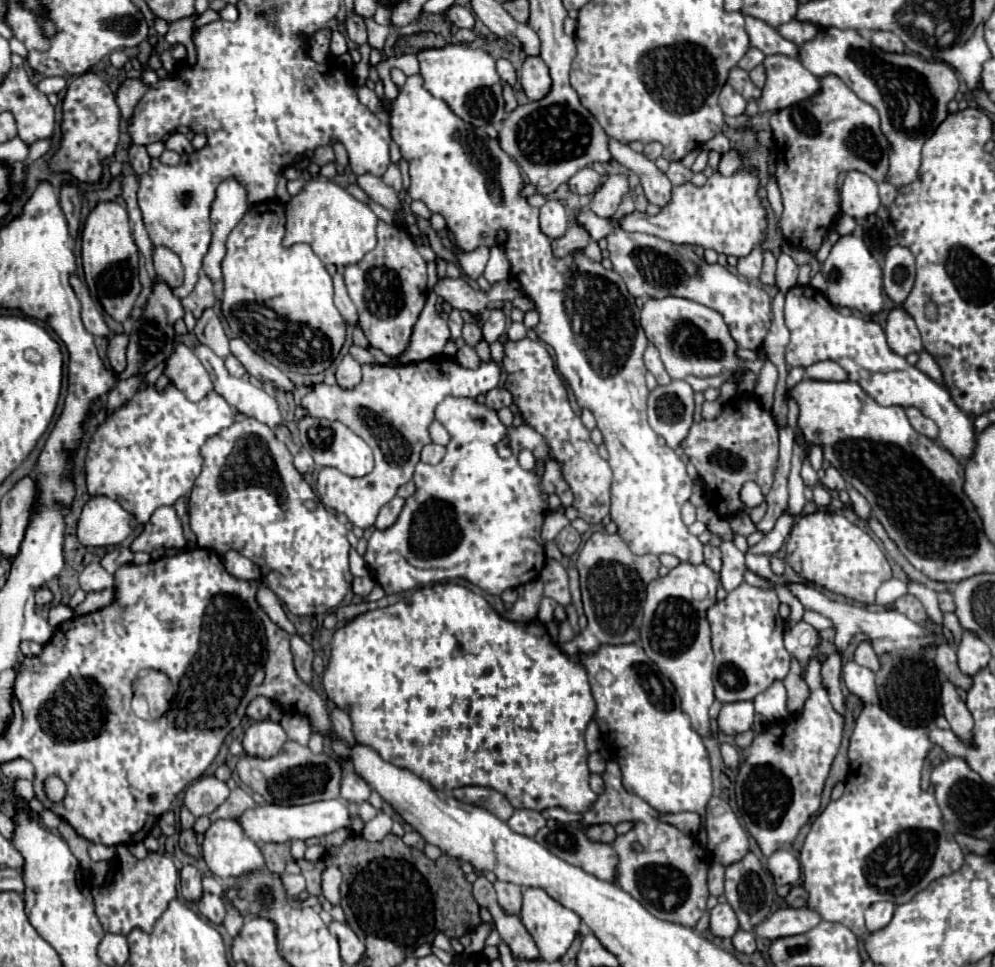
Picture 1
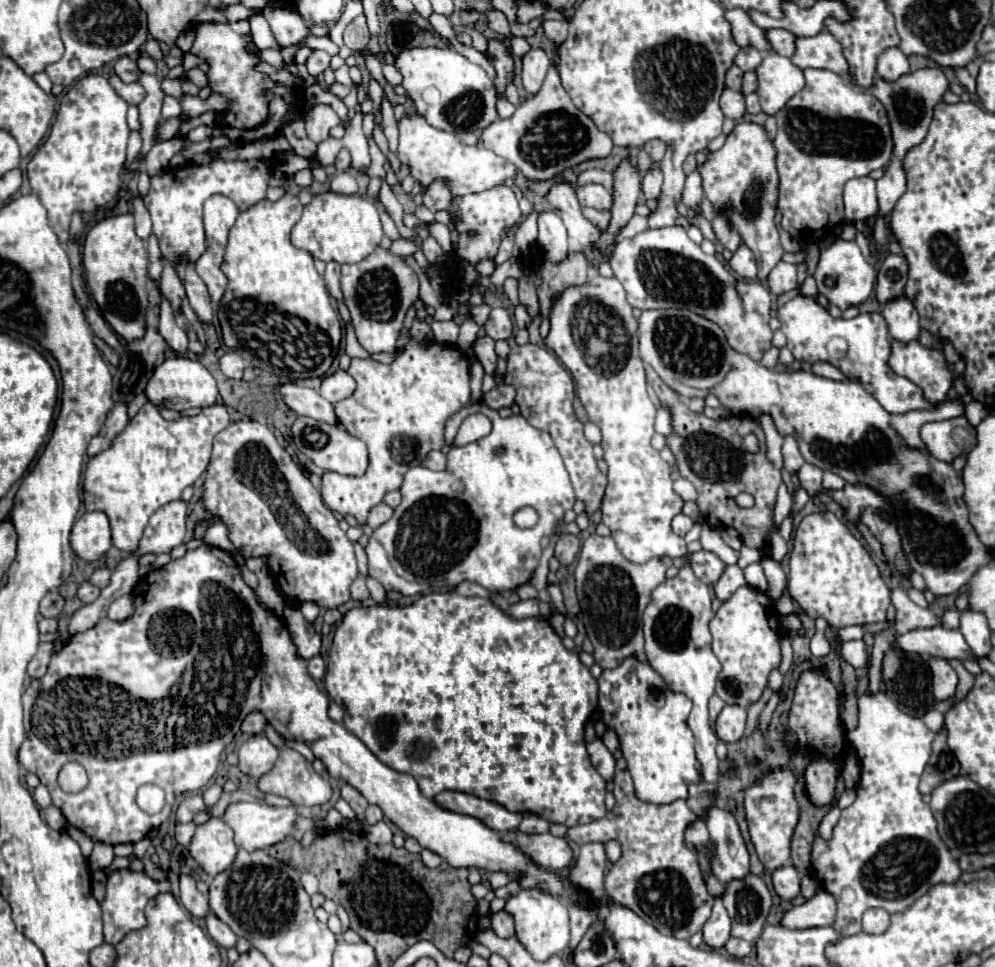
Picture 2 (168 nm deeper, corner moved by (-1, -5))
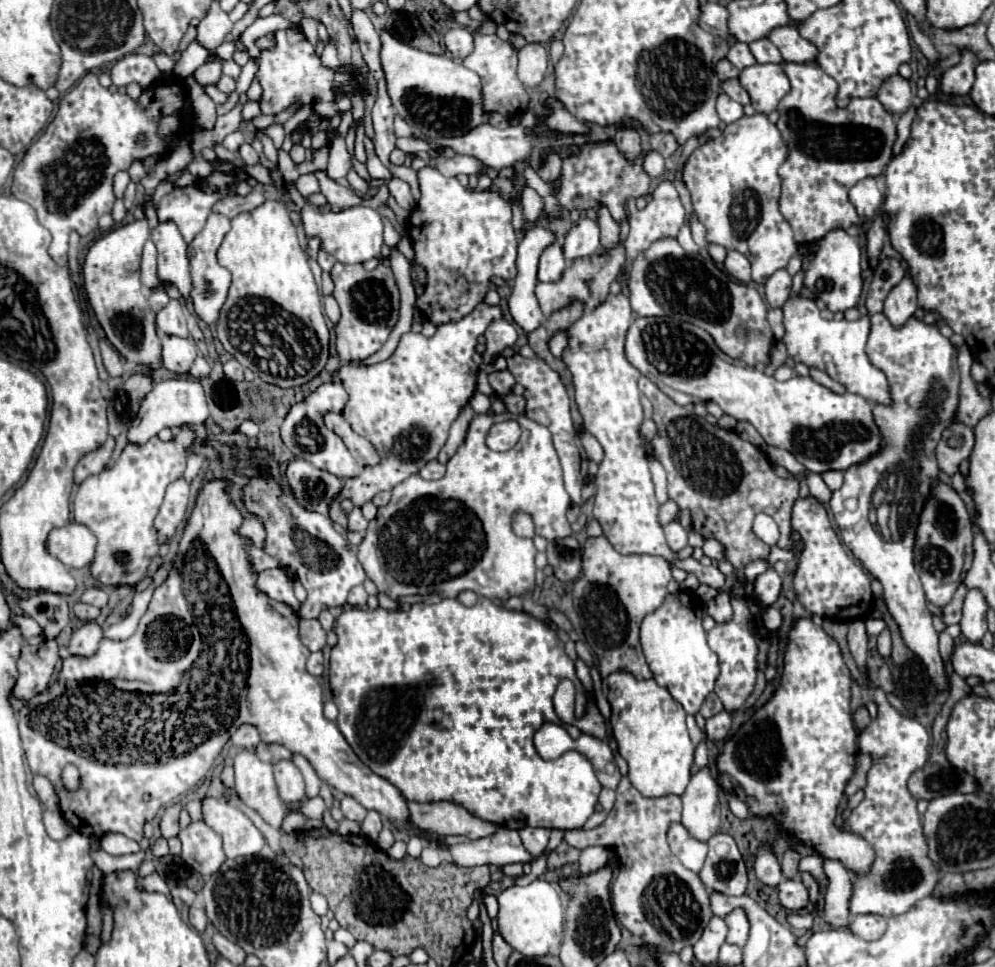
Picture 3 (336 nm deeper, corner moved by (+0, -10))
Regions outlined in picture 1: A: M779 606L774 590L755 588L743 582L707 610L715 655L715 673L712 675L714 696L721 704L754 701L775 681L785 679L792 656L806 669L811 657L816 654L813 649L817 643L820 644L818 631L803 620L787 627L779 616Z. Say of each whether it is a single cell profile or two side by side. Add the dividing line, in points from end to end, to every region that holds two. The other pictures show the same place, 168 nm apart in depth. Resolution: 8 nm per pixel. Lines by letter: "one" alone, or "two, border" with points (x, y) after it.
A: two, border (787, 627), (783, 632), (783, 646), (791, 656)

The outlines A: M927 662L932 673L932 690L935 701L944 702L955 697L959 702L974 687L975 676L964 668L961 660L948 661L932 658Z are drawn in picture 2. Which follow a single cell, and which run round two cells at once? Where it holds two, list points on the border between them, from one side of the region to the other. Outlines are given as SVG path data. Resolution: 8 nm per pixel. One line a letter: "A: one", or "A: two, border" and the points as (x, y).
A: two, border (949, 661), (949, 665), (957, 678), (955, 696)

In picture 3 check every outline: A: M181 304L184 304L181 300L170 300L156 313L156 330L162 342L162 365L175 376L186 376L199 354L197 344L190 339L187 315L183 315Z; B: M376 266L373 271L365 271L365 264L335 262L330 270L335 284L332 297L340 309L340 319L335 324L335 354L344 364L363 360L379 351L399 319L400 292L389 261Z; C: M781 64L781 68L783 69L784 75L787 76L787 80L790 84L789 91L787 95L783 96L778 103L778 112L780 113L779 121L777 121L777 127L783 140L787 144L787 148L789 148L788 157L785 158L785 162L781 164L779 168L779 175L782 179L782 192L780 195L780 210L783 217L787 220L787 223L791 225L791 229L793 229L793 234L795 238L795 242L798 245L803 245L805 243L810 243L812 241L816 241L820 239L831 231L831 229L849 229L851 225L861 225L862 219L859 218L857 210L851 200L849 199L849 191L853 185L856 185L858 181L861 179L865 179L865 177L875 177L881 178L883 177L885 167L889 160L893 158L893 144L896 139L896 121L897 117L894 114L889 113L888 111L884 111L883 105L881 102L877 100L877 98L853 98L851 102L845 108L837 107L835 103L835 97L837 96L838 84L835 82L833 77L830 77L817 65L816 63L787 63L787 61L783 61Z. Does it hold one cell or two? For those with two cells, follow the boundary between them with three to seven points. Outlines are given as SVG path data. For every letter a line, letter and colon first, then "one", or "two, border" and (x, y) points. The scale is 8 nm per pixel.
A: two, border (159, 334), (166, 333), (189, 338)
B: one
C: one

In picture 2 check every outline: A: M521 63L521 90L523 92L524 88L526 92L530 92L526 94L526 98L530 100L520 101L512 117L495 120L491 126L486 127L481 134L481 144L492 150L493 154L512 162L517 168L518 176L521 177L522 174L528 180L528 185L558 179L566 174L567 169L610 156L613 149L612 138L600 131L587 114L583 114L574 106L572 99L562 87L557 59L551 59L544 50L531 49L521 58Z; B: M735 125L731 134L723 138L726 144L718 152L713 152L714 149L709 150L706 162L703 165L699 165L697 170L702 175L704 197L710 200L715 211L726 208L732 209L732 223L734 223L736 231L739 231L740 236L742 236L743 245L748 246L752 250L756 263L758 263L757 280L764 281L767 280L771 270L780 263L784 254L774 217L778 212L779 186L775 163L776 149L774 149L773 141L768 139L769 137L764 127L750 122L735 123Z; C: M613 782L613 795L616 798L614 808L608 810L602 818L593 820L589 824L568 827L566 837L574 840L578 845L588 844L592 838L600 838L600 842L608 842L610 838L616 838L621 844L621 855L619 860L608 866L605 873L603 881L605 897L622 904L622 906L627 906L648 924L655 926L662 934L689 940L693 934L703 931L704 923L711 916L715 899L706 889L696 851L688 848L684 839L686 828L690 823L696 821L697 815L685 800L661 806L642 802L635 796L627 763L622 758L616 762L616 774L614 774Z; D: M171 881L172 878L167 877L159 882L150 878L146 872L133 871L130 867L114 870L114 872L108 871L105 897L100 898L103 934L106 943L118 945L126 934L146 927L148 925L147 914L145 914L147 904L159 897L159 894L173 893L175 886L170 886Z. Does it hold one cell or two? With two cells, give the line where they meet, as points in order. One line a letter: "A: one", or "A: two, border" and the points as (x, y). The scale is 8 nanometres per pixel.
A: two, border (553, 59), (539, 90), (528, 96)
B: one
C: one
D: one

